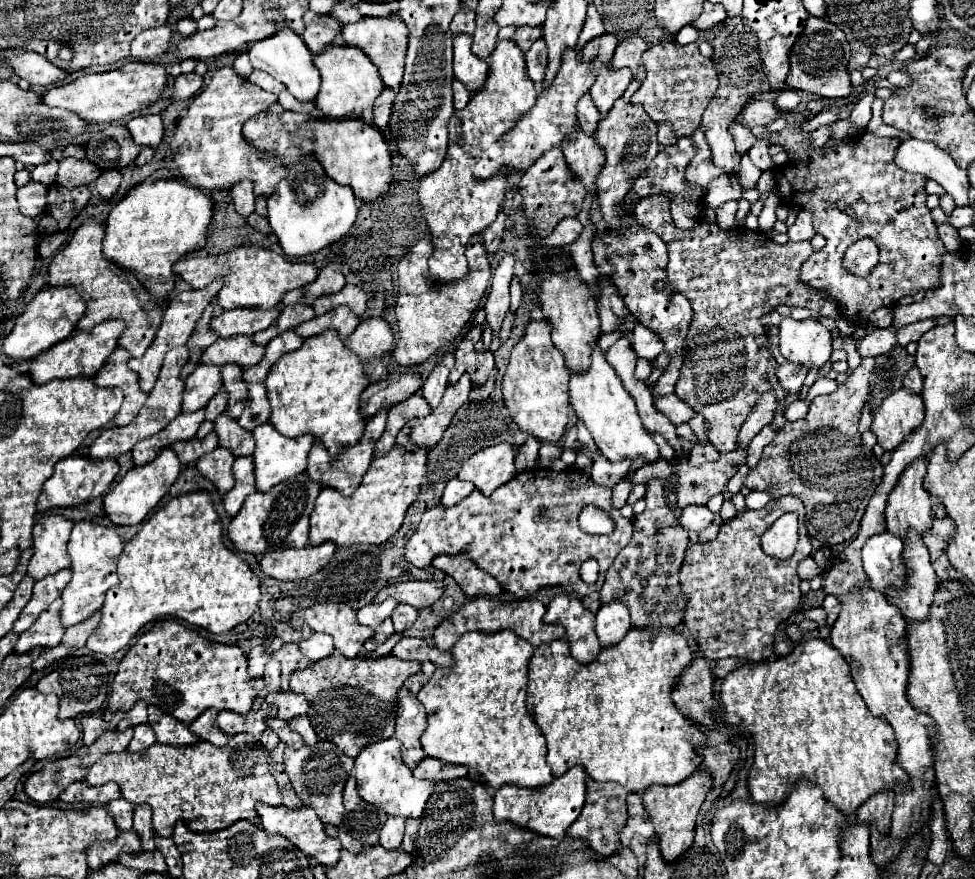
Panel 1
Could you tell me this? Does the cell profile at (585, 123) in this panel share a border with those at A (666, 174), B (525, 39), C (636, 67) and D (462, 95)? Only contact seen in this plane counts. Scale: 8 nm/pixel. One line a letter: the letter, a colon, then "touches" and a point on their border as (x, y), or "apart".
A: apart
B: apart
C: apart
D: apart

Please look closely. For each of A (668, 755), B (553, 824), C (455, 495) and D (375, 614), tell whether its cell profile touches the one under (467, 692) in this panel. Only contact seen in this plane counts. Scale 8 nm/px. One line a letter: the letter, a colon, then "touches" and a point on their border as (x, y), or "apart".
A: touches (534, 719)
B: touches (523, 786)
C: apart
D: apart

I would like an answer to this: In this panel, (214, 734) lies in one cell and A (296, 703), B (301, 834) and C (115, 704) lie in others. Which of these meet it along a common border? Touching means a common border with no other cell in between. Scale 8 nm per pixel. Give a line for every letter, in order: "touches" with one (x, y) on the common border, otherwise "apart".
A: apart
B: apart
C: touches (203, 712)

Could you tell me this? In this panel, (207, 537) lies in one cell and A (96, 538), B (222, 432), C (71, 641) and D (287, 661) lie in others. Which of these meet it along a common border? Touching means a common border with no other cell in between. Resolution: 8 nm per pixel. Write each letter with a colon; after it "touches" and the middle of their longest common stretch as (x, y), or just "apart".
A: touches (116, 574)
B: apart
C: touches (94, 629)
D: apart

